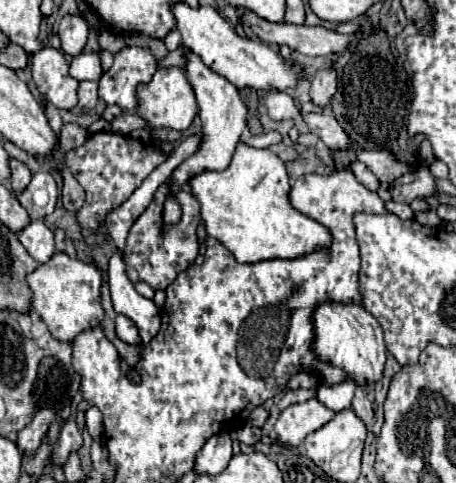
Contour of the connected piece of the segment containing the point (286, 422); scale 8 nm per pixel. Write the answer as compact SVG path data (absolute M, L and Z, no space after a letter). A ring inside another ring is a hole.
M315 397L305 403L293 403L281 411L275 423L275 433L281 443L297 447L309 433L323 427L333 415L335 413Z

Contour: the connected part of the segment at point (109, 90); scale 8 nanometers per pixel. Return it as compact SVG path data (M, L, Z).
M123 47L115 55L113 67L99 79L99 97L107 105L119 105L123 111L133 111L137 107L137 83L147 83L155 71L157 63L149 49Z

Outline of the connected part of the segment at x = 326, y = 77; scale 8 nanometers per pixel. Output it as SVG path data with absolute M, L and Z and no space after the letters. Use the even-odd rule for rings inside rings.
M333 65L317 69L311 83L311 101L319 107L327 107L335 93L335 83L337 83L337 69L333 69Z

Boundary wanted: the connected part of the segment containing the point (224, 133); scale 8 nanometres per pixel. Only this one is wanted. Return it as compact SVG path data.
M183 47L183 57L185 57L185 73L187 73L187 79L195 91L195 97L197 97L197 105L199 105L199 117L201 117L201 123L203 123L203 129L201 129L201 135L203 135L203 143L199 147L199 151L185 159L171 175L169 183L171 183L171 195L167 197L165 201L165 207L163 207L163 219L165 223L175 223L179 221L181 217L181 209L175 201L175 193L187 185L189 177L193 177L195 173L201 173L201 171L223 171L229 163L231 163L231 157L233 157L233 151L237 147L237 141L241 139L241 133L245 129L245 115L247 115L247 107L245 103L241 101L237 89L225 79L221 77L219 73L215 73L213 69L209 69L201 57L197 57L195 53L189 53L189 49Z

